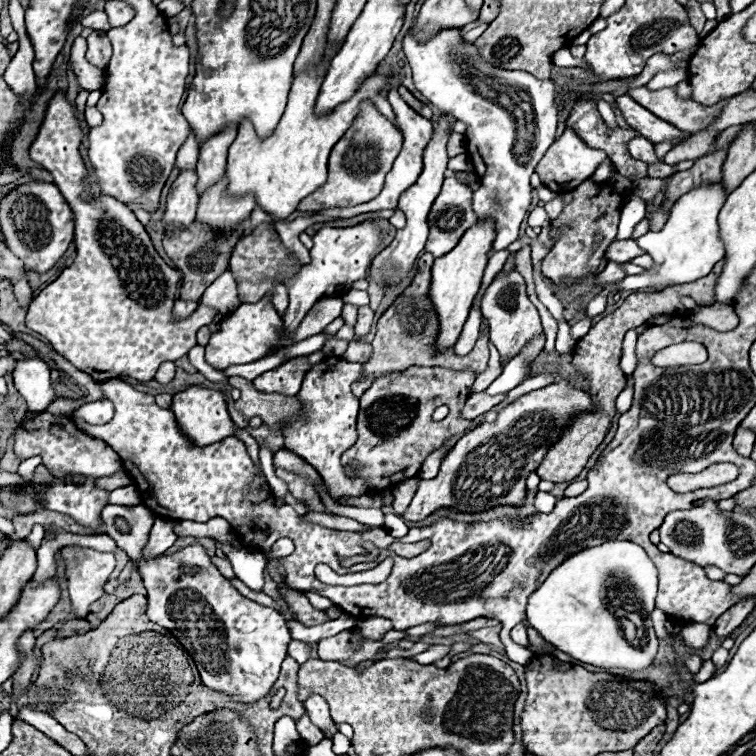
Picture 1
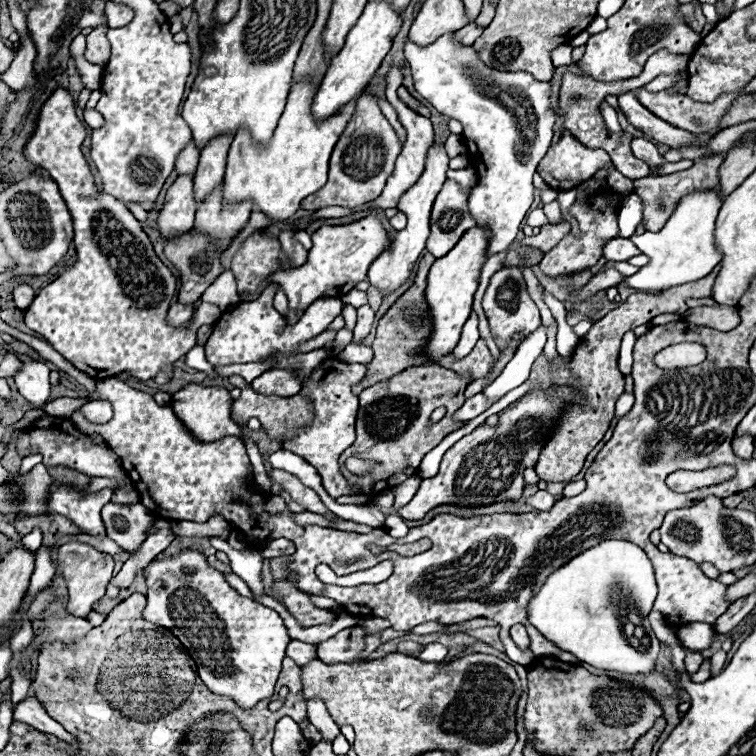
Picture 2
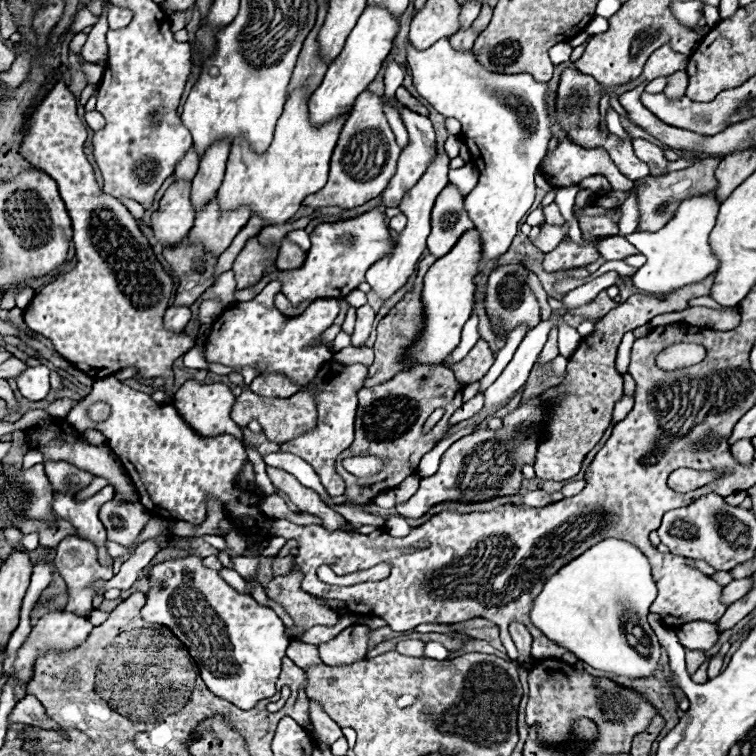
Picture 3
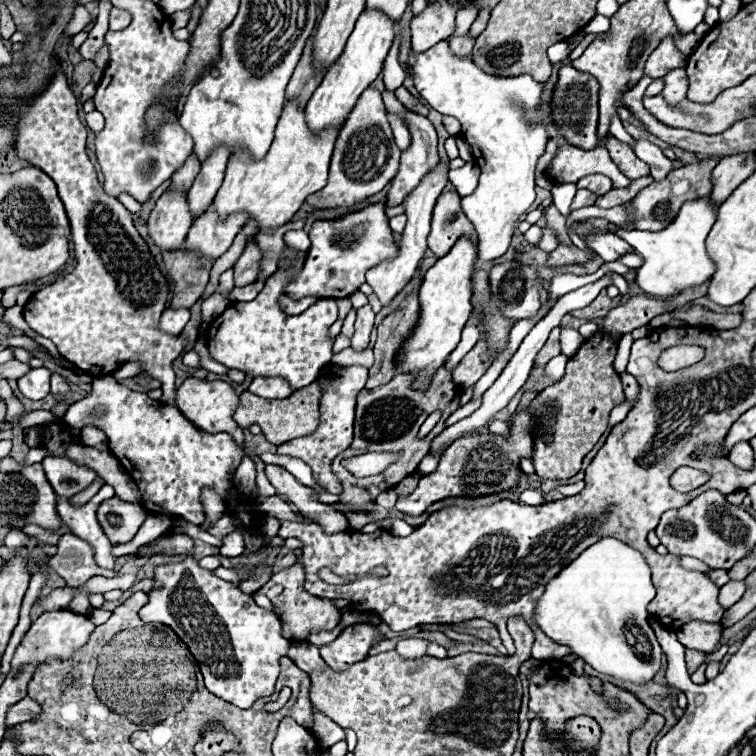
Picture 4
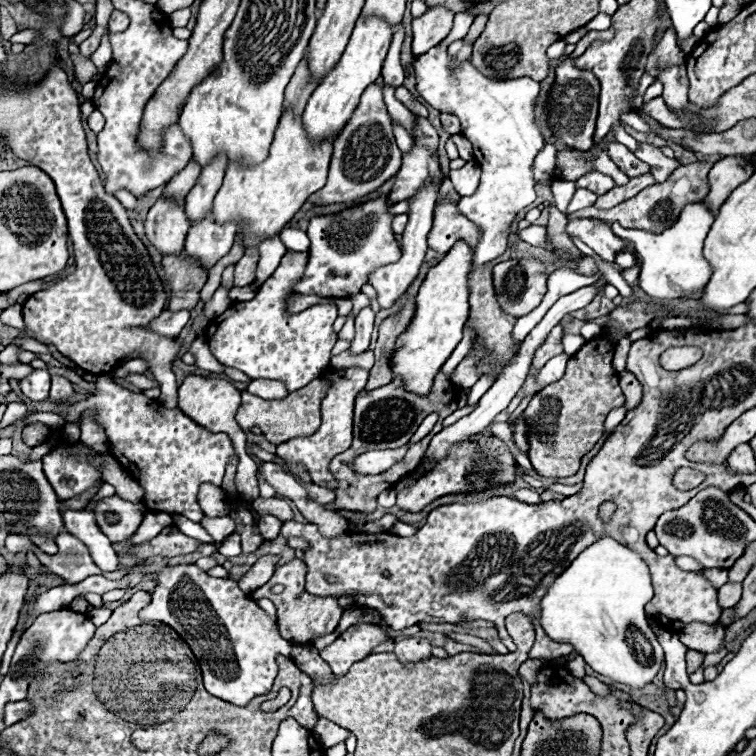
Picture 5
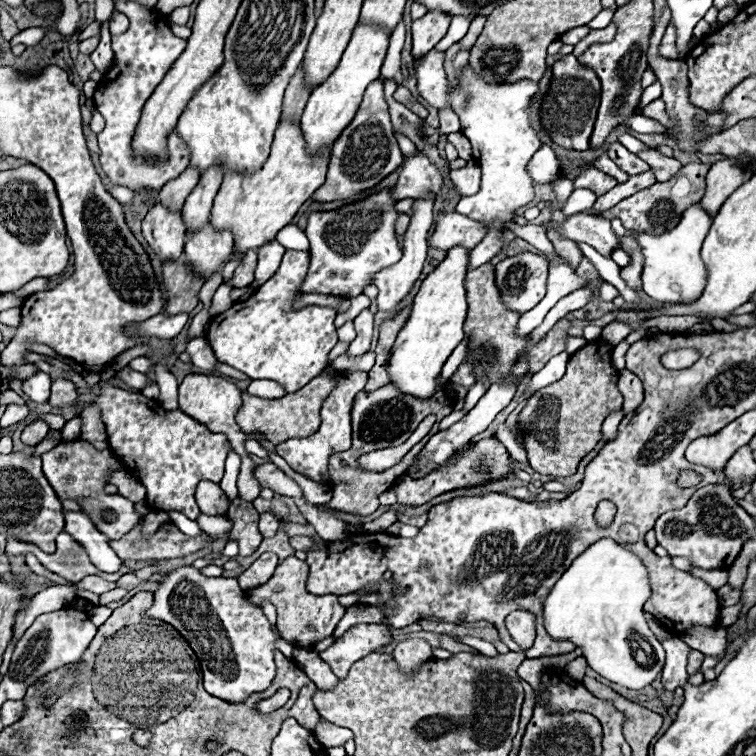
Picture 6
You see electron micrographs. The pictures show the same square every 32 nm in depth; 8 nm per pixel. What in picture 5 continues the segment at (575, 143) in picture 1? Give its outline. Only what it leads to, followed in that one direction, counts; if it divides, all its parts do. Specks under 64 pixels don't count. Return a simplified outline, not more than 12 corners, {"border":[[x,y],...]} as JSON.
{"border":[[566,148],[556,158],[558,180],[572,180],[586,170],[602,170],[618,186],[628,176],[604,148],[578,152]]}

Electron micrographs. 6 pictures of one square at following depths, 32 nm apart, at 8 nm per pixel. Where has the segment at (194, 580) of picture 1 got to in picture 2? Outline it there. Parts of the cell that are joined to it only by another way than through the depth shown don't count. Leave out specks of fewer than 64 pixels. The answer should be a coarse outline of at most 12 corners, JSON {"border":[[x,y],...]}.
{"border":[[196,548],[144,568],[142,616],[214,694],[274,694],[290,636]]}

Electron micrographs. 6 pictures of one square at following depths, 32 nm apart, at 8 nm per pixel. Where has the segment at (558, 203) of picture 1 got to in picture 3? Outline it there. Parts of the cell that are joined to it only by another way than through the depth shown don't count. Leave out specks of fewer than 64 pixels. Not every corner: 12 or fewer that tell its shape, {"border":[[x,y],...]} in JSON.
{"border":[[555,202],[543,208],[549,225],[562,226],[565,219]]}

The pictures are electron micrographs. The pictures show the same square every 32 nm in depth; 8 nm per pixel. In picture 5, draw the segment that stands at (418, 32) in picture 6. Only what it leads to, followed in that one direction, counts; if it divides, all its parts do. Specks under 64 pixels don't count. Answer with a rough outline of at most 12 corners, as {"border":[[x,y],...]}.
{"border":[[446,8],[412,20],[412,54],[442,42],[454,16]]}

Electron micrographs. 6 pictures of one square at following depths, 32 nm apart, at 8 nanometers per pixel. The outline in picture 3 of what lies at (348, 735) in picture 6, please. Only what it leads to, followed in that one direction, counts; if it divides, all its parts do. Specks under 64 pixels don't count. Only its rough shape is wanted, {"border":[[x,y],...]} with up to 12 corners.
{"border":[[310,702],[310,718],[318,742],[332,746],[342,728],[320,704]]}

